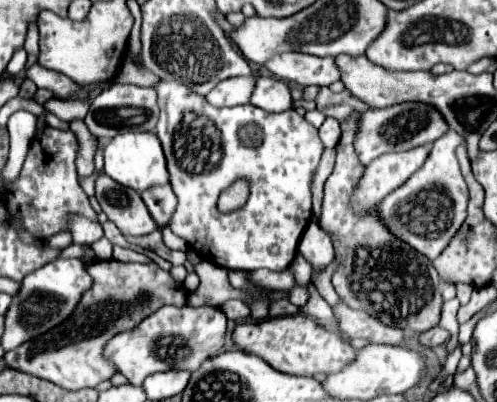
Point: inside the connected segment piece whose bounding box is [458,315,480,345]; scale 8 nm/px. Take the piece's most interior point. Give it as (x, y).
(465, 335)

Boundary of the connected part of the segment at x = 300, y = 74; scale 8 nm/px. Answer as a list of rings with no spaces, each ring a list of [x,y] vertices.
[[[296,51],[272,57],[266,69],[282,81],[294,81],[302,87],[330,85],[342,75],[338,73],[338,65],[334,65],[334,57],[314,57]]]

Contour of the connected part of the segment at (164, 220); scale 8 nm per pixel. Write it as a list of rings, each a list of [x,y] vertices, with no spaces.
[[[160,185],[160,187],[152,187],[140,193],[142,201],[146,203],[152,219],[156,221],[156,225],[162,229],[170,223],[170,217],[176,209],[176,197],[170,185]]]

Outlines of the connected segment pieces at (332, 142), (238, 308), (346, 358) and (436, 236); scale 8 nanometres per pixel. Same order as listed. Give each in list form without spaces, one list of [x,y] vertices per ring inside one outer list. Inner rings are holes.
[[[326,117],[326,121],[320,127],[320,139],[324,143],[324,147],[336,147],[338,137],[340,137],[340,121],[332,117]]]
[[[238,299],[229,300],[221,308],[230,322],[245,320],[251,316],[248,305]]]
[[[292,315],[280,319],[264,319],[258,323],[238,323],[232,331],[232,341],[246,353],[254,353],[260,359],[280,373],[288,375],[316,375],[316,373],[338,373],[344,365],[348,365],[356,349],[346,343],[340,335],[324,329],[312,317],[306,315]]]
[[[454,131],[444,133],[438,141],[434,141],[422,169],[418,169],[418,173],[414,173],[402,187],[390,193],[376,209],[376,215],[386,227],[390,227],[390,233],[394,233],[394,237],[406,241],[412,249],[418,249],[418,253],[430,259],[442,253],[442,249],[450,243],[466,219],[468,187],[456,159],[456,147],[462,141],[464,139]]]

